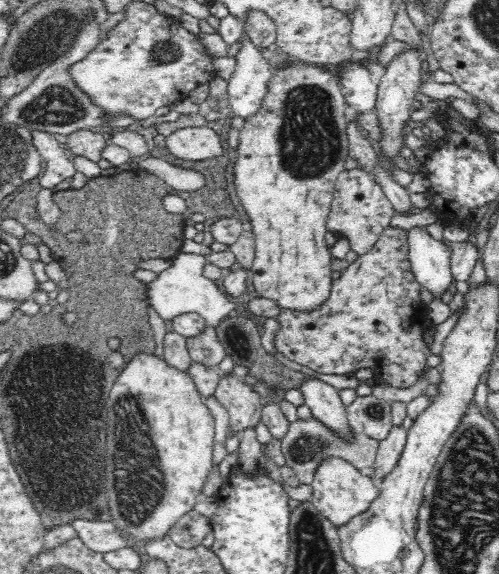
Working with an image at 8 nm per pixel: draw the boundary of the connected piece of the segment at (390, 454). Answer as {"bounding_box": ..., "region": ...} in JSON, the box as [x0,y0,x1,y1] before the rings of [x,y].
{"bounding_box":[372,425,407,484],"region":[[[393,425],[387,437],[379,440],[373,469],[374,475],[372,476],[372,479],[378,484],[395,469],[406,444],[406,437],[407,430],[405,427]]]}

